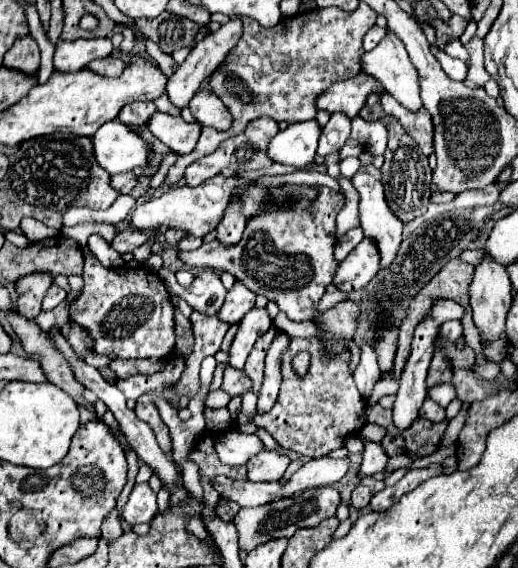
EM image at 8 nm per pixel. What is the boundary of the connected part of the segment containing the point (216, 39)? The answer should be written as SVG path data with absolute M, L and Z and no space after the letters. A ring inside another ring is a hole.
M237 18L237 20L229 20L229 22L227 22L225 26L221 26L217 32L205 36L205 38L191 50L191 54L187 56L187 60L185 60L185 62L177 68L177 72L169 78L167 96L169 96L169 102L171 102L173 106L177 106L179 110L183 110L183 108L189 104L189 98L195 96L195 92L201 88L203 80L209 78L209 76L217 70L217 66L225 60L227 52L237 44L241 32L243 32L241 20L239 20L239 18Z

